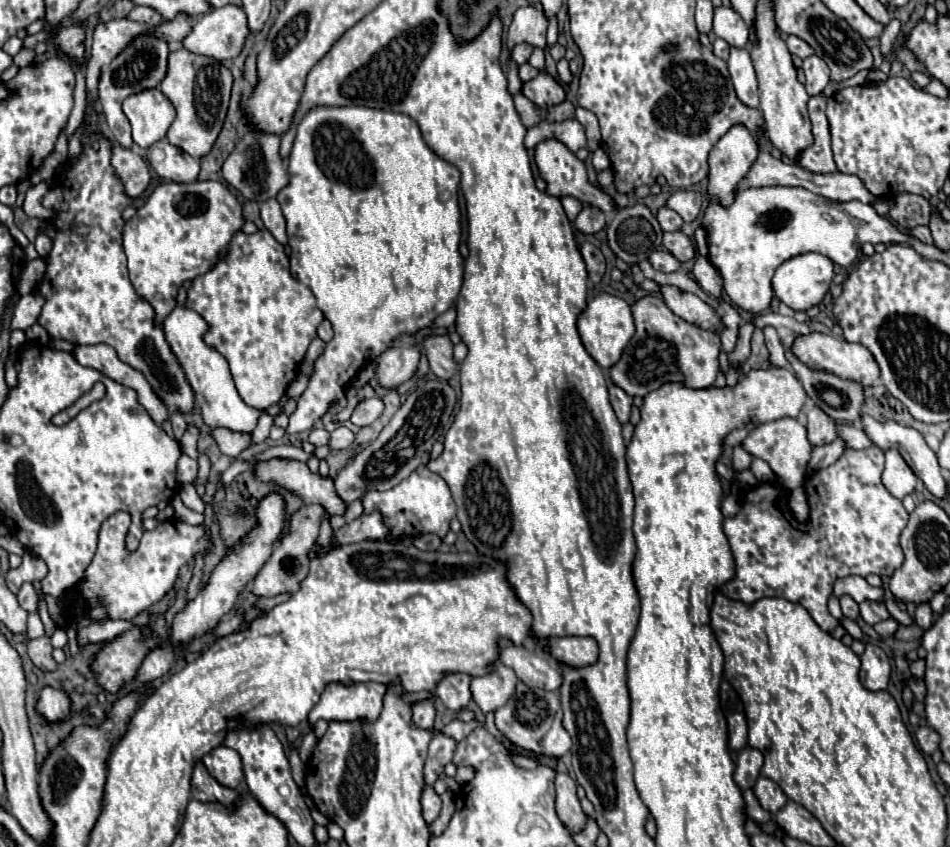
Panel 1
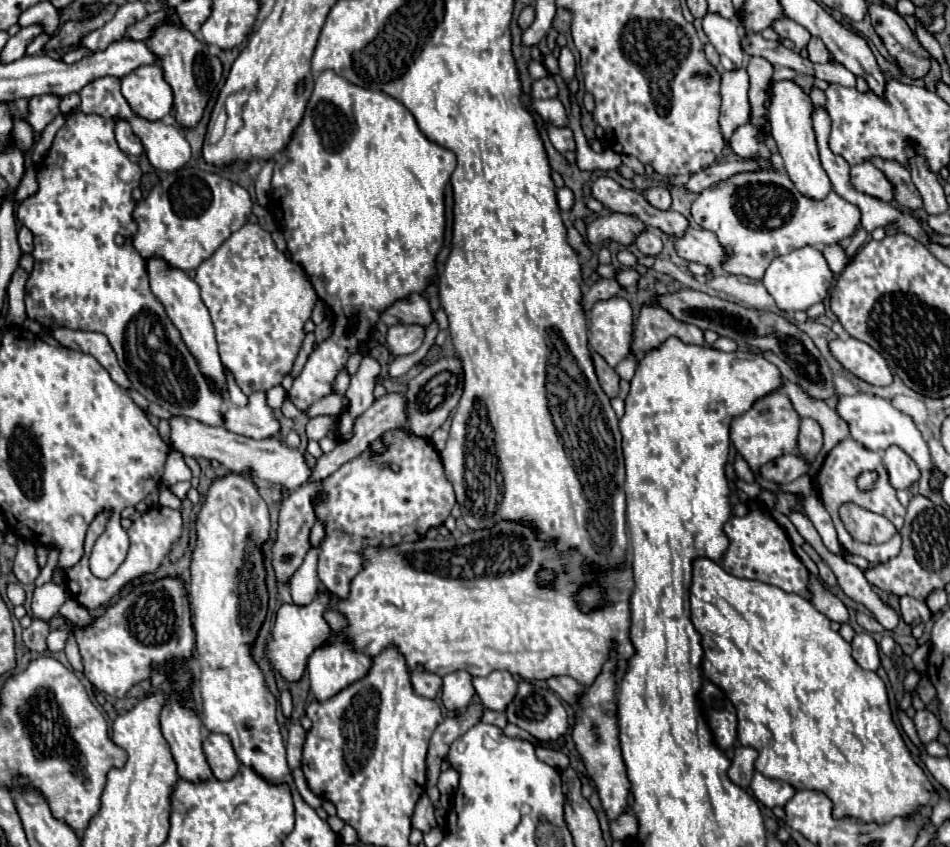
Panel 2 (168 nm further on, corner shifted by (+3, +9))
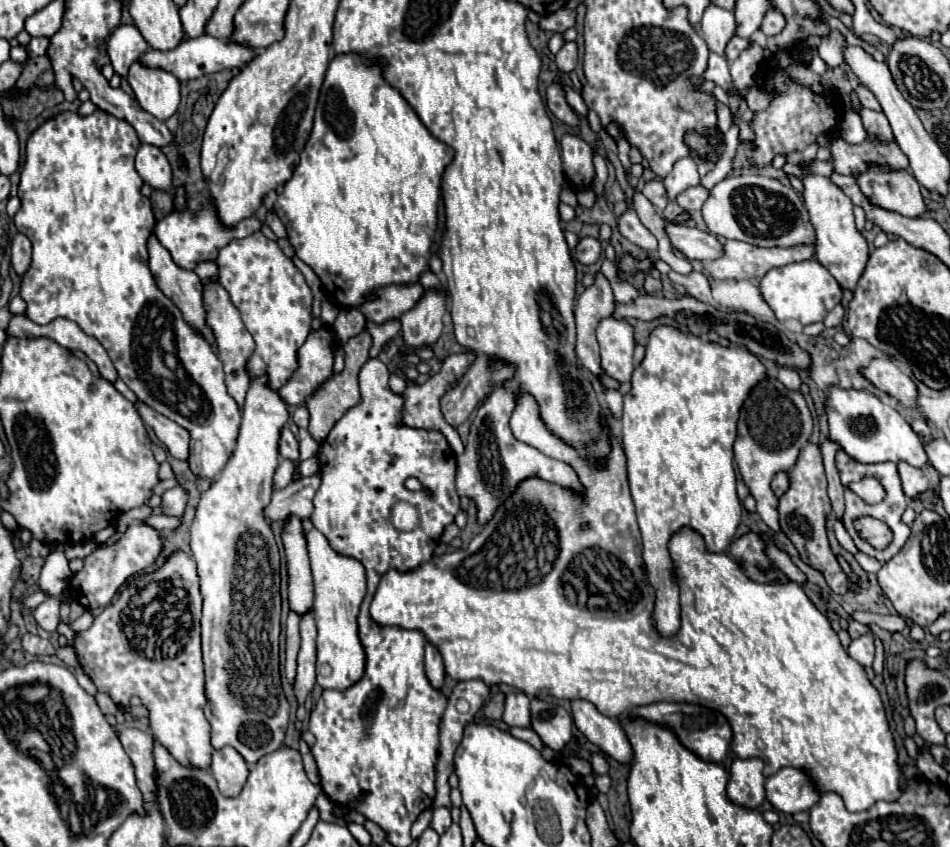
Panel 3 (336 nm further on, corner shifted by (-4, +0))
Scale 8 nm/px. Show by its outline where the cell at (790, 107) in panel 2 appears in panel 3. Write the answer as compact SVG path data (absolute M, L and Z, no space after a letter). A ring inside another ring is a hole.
M809 171L809 173L801 175L801 181L803 181L805 207L809 211L809 217L815 227L815 235L817 235L817 245L815 245L817 261L837 279L837 283L843 289L853 291L865 265L867 265L867 259L869 259L867 241L855 229L853 203L837 185L833 185L833 181L829 177L823 177L823 175Z

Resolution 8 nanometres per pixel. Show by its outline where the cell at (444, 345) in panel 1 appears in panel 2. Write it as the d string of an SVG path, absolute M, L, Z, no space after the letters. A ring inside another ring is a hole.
M410 294L404 300L396 300L392 306L382 310L380 320L386 326L392 326L396 322L404 324L422 324L428 326L432 322L432 312L428 306L428 300L422 294Z

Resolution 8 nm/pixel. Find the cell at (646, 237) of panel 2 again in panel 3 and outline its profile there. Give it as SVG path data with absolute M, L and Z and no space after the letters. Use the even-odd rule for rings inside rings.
M627 209L621 217L619 217L619 231L625 239L629 239L633 245L641 247L647 253L655 253L657 251L657 239L653 237L653 233L639 221L637 213Z

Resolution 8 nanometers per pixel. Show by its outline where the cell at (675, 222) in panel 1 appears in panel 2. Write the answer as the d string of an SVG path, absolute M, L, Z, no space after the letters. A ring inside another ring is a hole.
M662 186L648 188L648 190L646 190L646 200L648 200L654 208L658 208L658 210L668 210L668 208L670 208L670 202L672 202L670 192L668 192L666 188L662 188Z

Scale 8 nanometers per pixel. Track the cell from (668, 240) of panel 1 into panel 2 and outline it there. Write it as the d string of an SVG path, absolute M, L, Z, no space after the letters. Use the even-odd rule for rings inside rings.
M688 228L682 240L674 240L674 246L684 260L704 264L712 272L720 270L728 258L726 248L722 248L716 234L702 228Z

